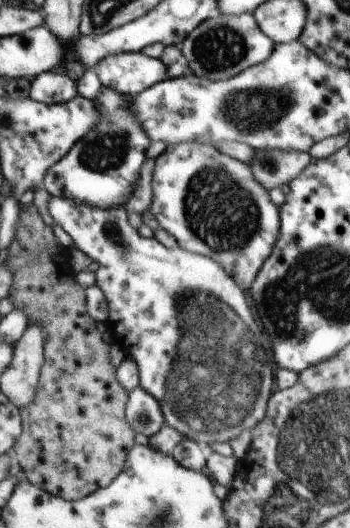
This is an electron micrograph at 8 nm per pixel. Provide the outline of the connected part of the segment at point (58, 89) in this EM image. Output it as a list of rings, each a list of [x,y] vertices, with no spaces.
[[[46,72],[32,80],[30,97],[39,102],[62,104],[71,102],[79,94],[79,82],[64,73]]]

